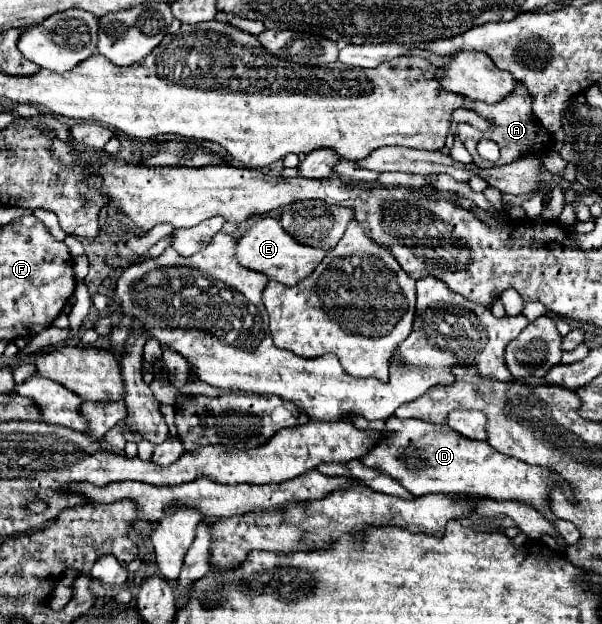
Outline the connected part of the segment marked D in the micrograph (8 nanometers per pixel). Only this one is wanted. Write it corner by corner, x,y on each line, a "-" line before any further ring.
353,413
345,415
343,419
353,423
357,429
381,433
381,439
373,445
373,449
361,455
359,461
371,469
379,469
381,473
389,475
415,497
427,493
471,493
487,495
495,501
517,499
549,519
567,545
574,545
580,539
580,532
575,525
569,521
559,521
551,513
551,507
547,503
547,495
551,493
555,481
559,487
567,489
567,485
561,483
553,471
531,467
515,457
499,455
489,443
465,439
447,425
431,425
421,419
399,419
395,415
383,421
367,421
363,415

